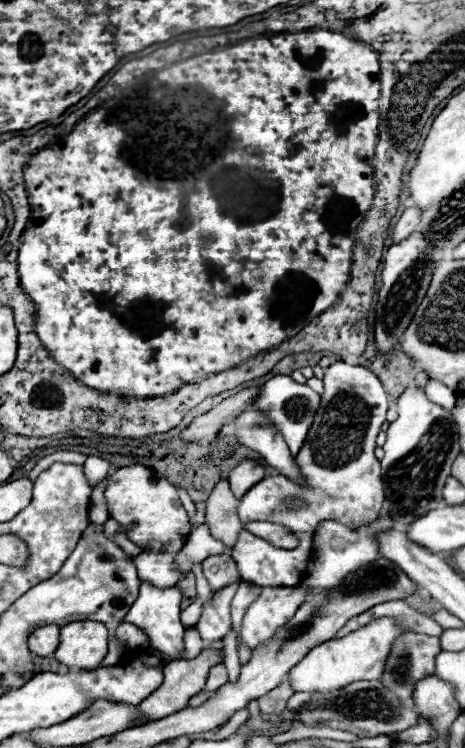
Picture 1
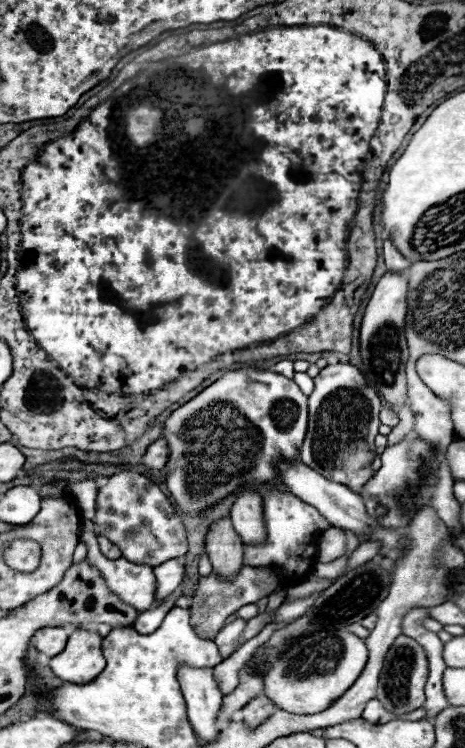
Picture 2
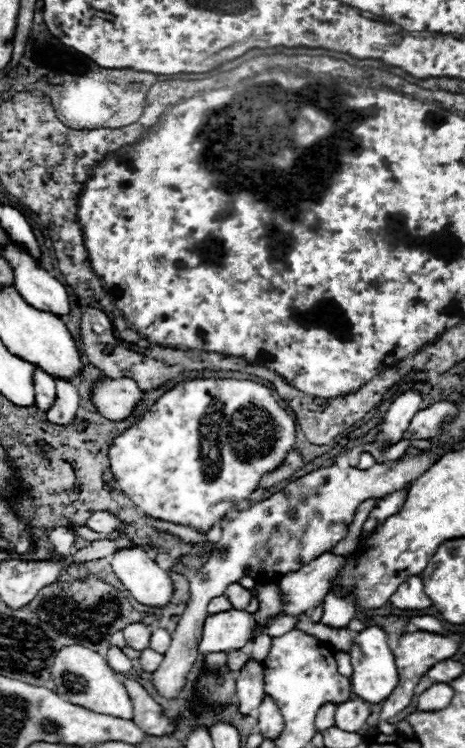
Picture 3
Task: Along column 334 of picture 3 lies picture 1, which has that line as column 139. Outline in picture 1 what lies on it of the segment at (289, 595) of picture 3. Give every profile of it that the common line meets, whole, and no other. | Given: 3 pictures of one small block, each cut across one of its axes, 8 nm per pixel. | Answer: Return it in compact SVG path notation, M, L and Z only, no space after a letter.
M142 552L134 558L138 576L142 582L152 582L154 586L174 586L180 580L180 570L176 570L176 554L168 552Z

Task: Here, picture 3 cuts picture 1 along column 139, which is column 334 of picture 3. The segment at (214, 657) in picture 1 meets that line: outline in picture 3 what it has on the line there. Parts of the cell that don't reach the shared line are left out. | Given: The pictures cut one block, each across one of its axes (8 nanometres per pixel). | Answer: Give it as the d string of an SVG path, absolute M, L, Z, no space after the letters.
M324 704L320 708L320 712L316 714L316 730L318 732L334 726L334 710L336 710L336 704Z

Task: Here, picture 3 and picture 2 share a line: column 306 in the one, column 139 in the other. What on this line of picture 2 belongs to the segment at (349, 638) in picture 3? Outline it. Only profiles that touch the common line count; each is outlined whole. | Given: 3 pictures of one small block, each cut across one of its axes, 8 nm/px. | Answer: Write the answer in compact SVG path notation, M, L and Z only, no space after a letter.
M178 590L176 594L172 594L172 596L168 598L168 602L164 602L162 606L152 608L152 610L146 610L144 614L140 614L140 616L136 618L136 622L134 622L134 630L136 630L138 634L152 634L152 630L156 630L156 628L160 626L160 622L164 620L164 614L168 614L168 610L174 608L174 600L176 600L178 596L182 596L180 590Z

